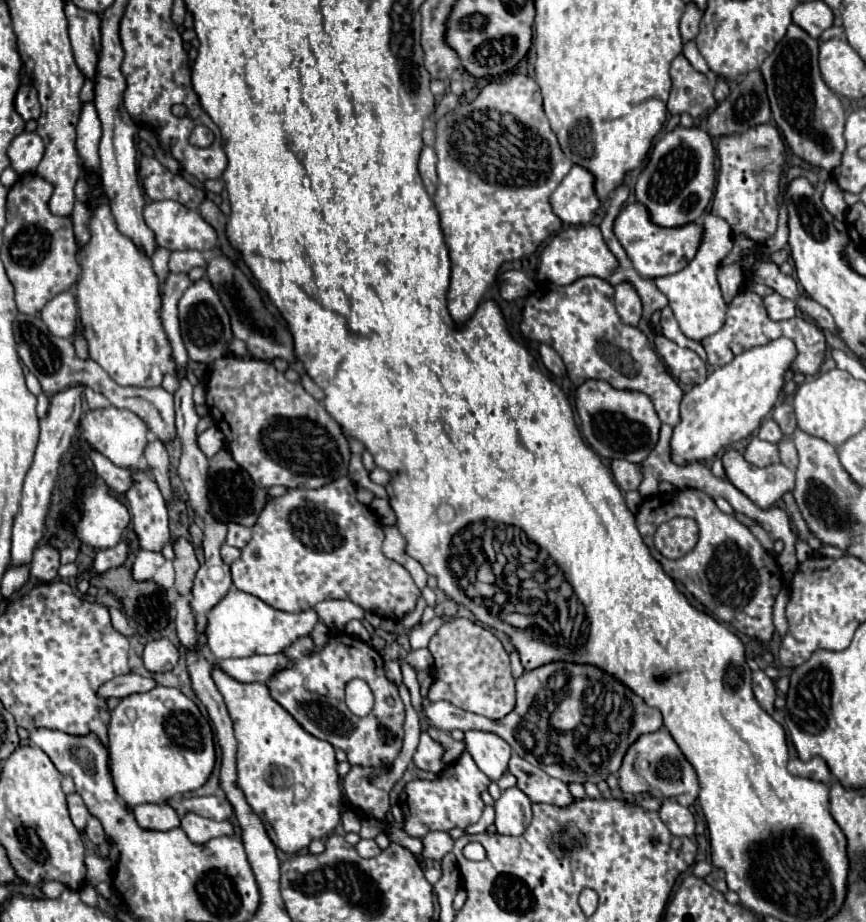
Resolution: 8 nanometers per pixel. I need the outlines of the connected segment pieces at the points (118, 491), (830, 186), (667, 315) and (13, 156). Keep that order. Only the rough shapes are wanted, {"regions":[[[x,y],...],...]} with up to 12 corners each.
{"regions":[[[90,452],[98,476],[110,492],[124,498],[130,468],[118,468],[98,452]],[[826,182],[822,194],[834,216],[846,212],[844,192],[836,182]],[[662,308],[660,326],[668,340],[707,360],[700,342],[682,334],[672,310]],[[18,134],[8,146],[18,176],[34,172],[44,154],[38,134]]]}

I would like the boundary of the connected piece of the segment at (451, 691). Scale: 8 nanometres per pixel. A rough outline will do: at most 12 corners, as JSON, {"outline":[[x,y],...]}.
{"outline":[[468,618],[430,638],[428,698],[498,720],[516,704],[500,640]]}

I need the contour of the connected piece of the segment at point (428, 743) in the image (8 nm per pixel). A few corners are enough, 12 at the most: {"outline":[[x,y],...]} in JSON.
{"outline":[[422,730],[414,764],[440,774],[446,748]]}

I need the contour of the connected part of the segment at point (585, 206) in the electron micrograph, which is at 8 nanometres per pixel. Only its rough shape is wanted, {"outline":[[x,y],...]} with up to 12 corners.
{"outline":[[572,166],[554,190],[552,210],[570,226],[594,218],[594,178]]}

